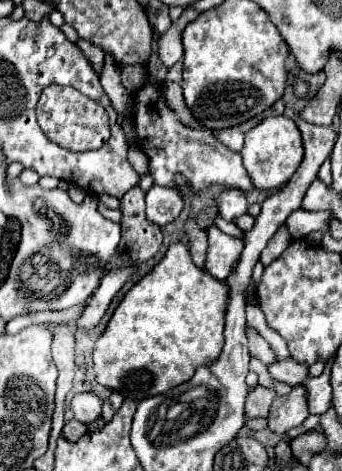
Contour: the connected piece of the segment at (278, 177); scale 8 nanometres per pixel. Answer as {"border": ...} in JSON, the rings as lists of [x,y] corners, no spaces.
{"border":[[[284,115],[266,117],[262,123],[258,123],[254,129],[248,131],[240,155],[244,159],[244,167],[246,167],[248,175],[252,177],[256,189],[262,189],[262,191],[280,189],[288,183],[288,179],[294,175],[294,171],[298,169],[298,165],[304,157],[302,135],[292,119],[288,119]]]}

